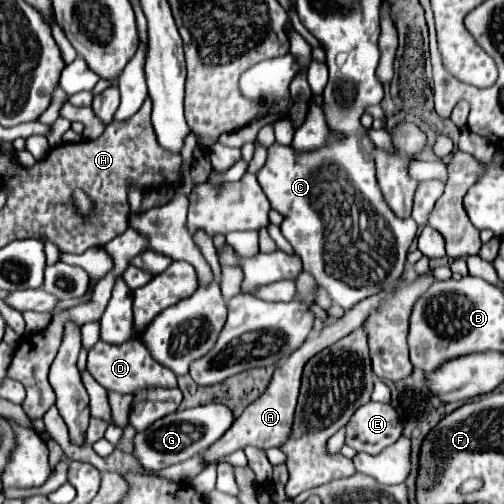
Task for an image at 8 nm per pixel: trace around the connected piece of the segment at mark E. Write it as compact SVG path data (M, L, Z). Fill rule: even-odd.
M367 402L347 424L347 446L357 452L379 454L383 448L399 440L403 424L391 404Z

